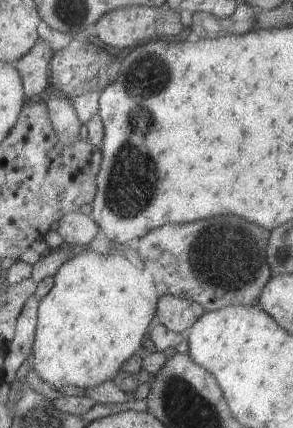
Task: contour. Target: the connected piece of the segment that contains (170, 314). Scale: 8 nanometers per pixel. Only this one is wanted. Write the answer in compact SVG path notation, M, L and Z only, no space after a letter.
M166 294L158 298L156 319L170 331L185 334L205 312L199 303Z

